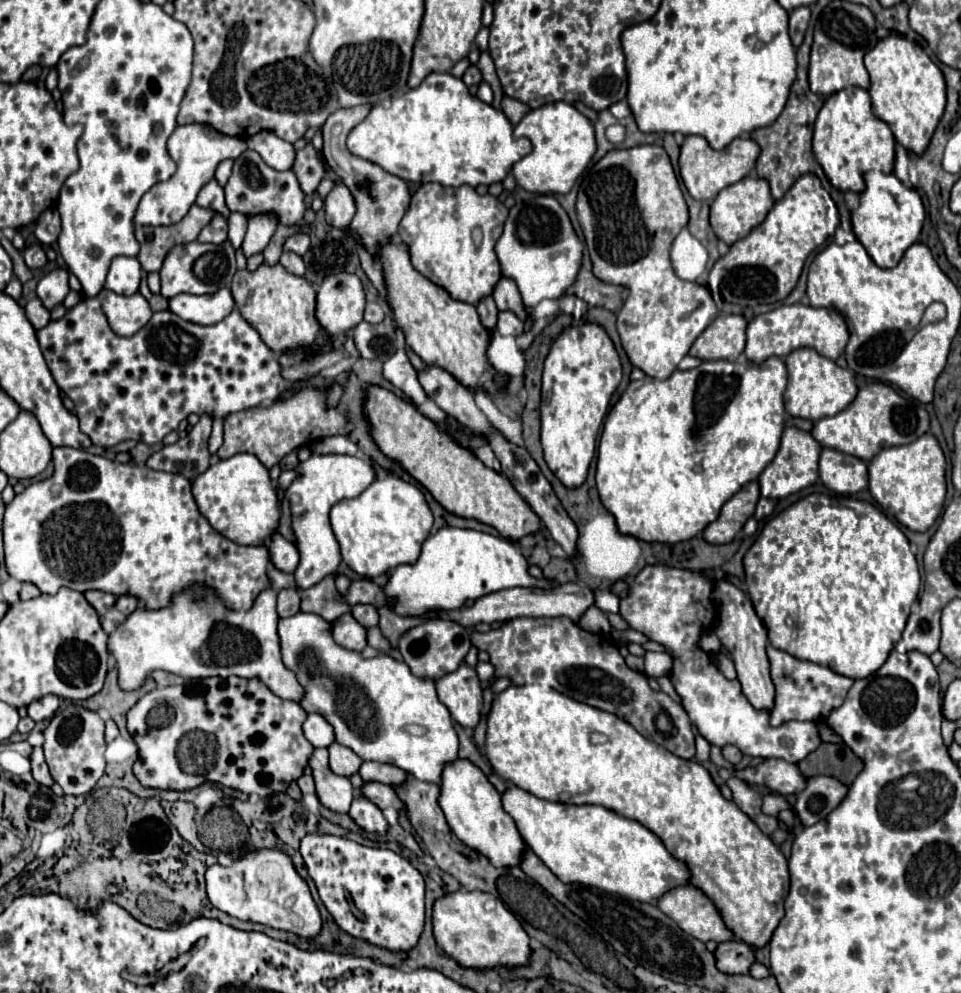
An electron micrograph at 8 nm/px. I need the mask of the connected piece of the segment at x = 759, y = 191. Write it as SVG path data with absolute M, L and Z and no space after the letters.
M743 177L741 181L725 187L711 203L711 227L715 231L715 235L725 241L727 245L733 245L737 239L745 237L753 227L757 227L769 213L769 209L773 207L773 197L771 197L771 189L769 183L761 177Z

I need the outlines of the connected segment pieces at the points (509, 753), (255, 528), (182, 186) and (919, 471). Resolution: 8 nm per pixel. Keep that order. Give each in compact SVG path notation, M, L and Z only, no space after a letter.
M523 685L523 687L507 687L503 693L499 693L493 701L493 707L487 715L487 741L485 741L485 751L487 751L487 759L493 767L493 771L507 783L513 783L541 799L549 799L549 801L561 801L561 803L573 803L573 805L585 805L585 803L593 803L593 805L603 805L623 817L629 817L633 821L639 821L641 825L645 825L649 831L653 831L661 841L663 845L667 847L667 851L681 863L687 865L689 869L689 883L695 885L697 889L701 889L711 901L713 905L717 907L725 927L735 935L735 939L741 939L745 941L747 945L755 945L757 949L765 947L771 937L773 937L773 929L777 929L781 917L785 915L785 909L783 909L783 903L785 903L785 897L789 893L789 869L787 869L787 859L785 855L779 851L779 847L765 835L761 833L761 829L731 801L723 799L723 795L719 793L719 787L711 781L711 775L705 767L701 767L699 763L695 763L693 759L691 761L685 761L685 759L679 759L677 755L669 753L665 747L645 739L643 735L639 735L629 723L625 723L623 719L619 719L617 715L611 715L611 713L605 713L605 711L599 711L595 707L589 707L585 703L579 703L579 701L573 701L573 699L567 699L565 695L549 689L541 689L537 685Z
M237 453L229 459L221 459L191 483L193 497L201 515L223 537L239 545L261 545L279 525L279 499L269 479L269 471L261 465L253 453Z
M181 125L173 131L173 135L167 141L169 157L177 163L177 171L171 175L169 181L159 181L149 189L137 207L137 213L133 221L137 225L175 225L181 221L191 205L195 203L195 197L199 189L213 179L215 167L223 159L237 159L247 149L247 143L239 137L229 137L223 133L217 133L209 125Z
M931 433L909 445L885 447L869 461L869 491L881 509L911 531L927 531L945 503L945 455Z

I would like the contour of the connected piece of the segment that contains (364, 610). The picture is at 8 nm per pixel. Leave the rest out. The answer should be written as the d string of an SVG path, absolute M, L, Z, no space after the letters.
M353 605L351 609L351 615L365 627L375 627L379 623L379 615L377 615L377 609L373 605Z

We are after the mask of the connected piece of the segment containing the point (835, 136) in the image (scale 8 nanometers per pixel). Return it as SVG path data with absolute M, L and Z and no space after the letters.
M847 87L833 93L821 107L813 131L813 155L823 167L831 185L839 191L861 193L865 189L863 175L867 171L893 171L895 137L881 119L871 111L871 97L867 89Z

